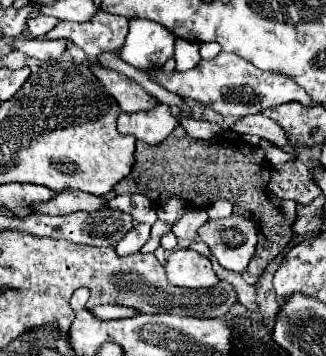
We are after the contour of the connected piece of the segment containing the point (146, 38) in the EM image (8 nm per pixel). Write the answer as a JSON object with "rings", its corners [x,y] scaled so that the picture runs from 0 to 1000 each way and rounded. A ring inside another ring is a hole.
{"rings":[[[445,51],[396,56],[396,96],[365,135],[365,163],[426,197],[494,191],[531,157],[537,101],[494,67]]]}

